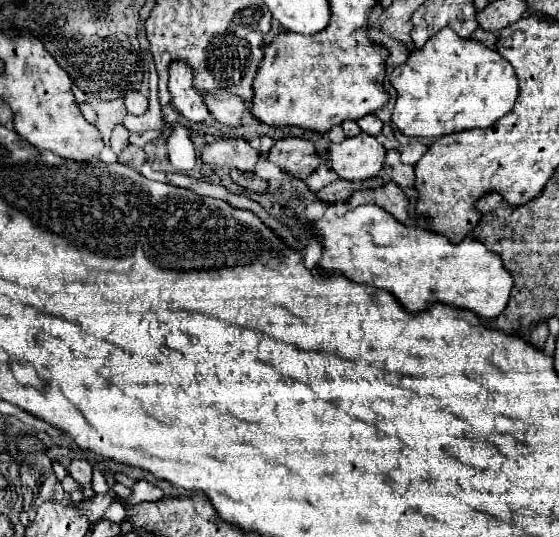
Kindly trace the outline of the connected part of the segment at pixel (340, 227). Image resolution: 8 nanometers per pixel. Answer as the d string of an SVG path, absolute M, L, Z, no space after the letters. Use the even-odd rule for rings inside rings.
M359 205L355 209L349 209L343 217L335 215L333 209L329 207L323 215L323 219L315 225L315 233L323 237L323 257L319 259L319 267L327 271L339 271L347 279L357 281L357 283L367 283L379 289L385 289L389 293L395 293L399 303L417 313L423 311L427 305L441 301L447 305L455 305L461 309L469 309L477 313L483 321L495 319L503 313L505 303L509 301L509 291L513 287L511 273L503 267L503 261L497 253L487 251L483 243L475 237L465 237L459 243L453 243L447 239L443 233L423 229L423 227L413 227L413 225L403 225L401 221L395 221L391 213L383 213L377 205Z

